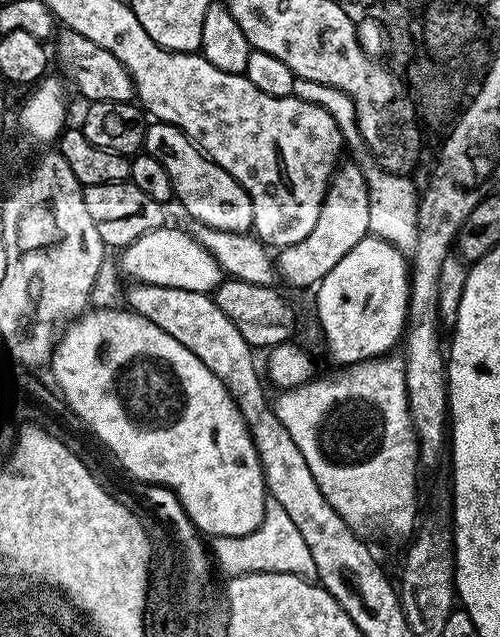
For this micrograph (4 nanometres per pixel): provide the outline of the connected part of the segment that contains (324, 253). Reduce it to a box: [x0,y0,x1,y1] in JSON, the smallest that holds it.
[275,161,370,288]

